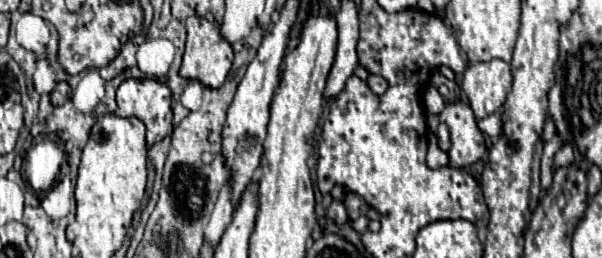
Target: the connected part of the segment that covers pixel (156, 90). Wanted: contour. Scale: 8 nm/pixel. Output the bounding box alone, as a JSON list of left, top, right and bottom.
[116,79,172,143]

